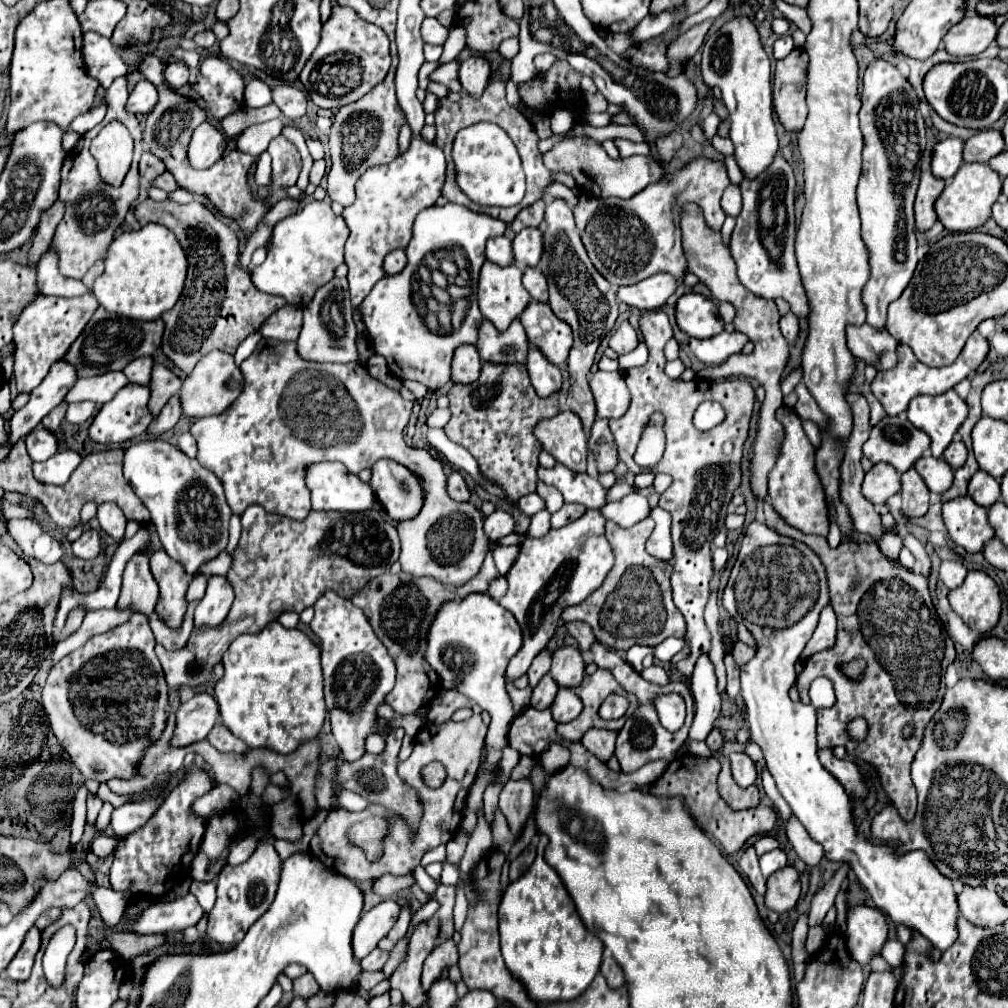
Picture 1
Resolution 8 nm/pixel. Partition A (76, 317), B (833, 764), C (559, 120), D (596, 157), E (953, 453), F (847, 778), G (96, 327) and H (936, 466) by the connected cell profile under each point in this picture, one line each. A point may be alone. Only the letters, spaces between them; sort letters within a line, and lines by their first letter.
A
B F
C
D
E
G
H

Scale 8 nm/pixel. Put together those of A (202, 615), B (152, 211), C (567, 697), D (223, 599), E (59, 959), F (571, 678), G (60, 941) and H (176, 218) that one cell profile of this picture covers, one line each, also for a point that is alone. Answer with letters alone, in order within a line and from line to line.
A D
B H
C
E G
F

